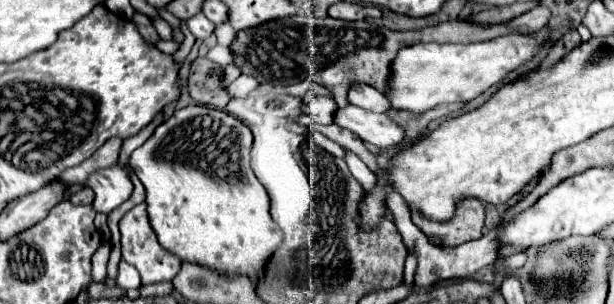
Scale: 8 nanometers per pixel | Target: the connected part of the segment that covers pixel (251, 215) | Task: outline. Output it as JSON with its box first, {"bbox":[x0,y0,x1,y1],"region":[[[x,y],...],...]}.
{"bbox":[129,104,283,282],"region":[[[195,104],[175,110],[161,126],[157,126],[151,138],[133,150],[129,166],[145,186],[149,222],[163,248],[181,260],[195,260],[197,264],[225,274],[245,274],[255,282],[265,260],[277,250],[283,234],[271,220],[265,188],[261,188],[249,166],[251,144],[253,134],[241,120],[223,110]]]}

